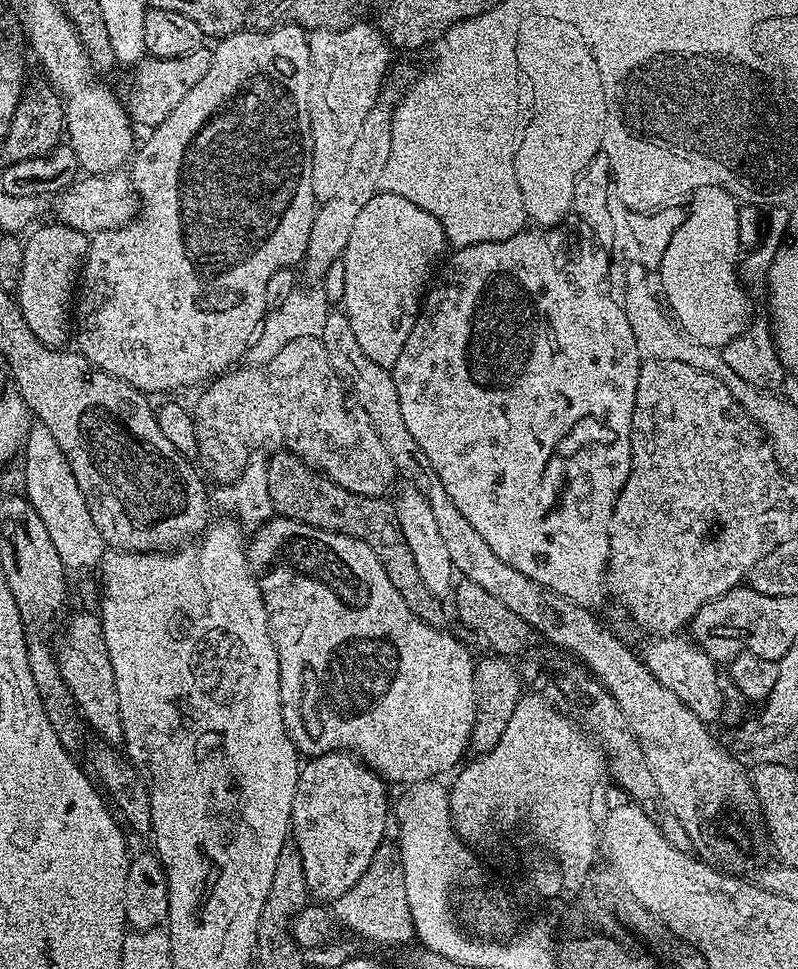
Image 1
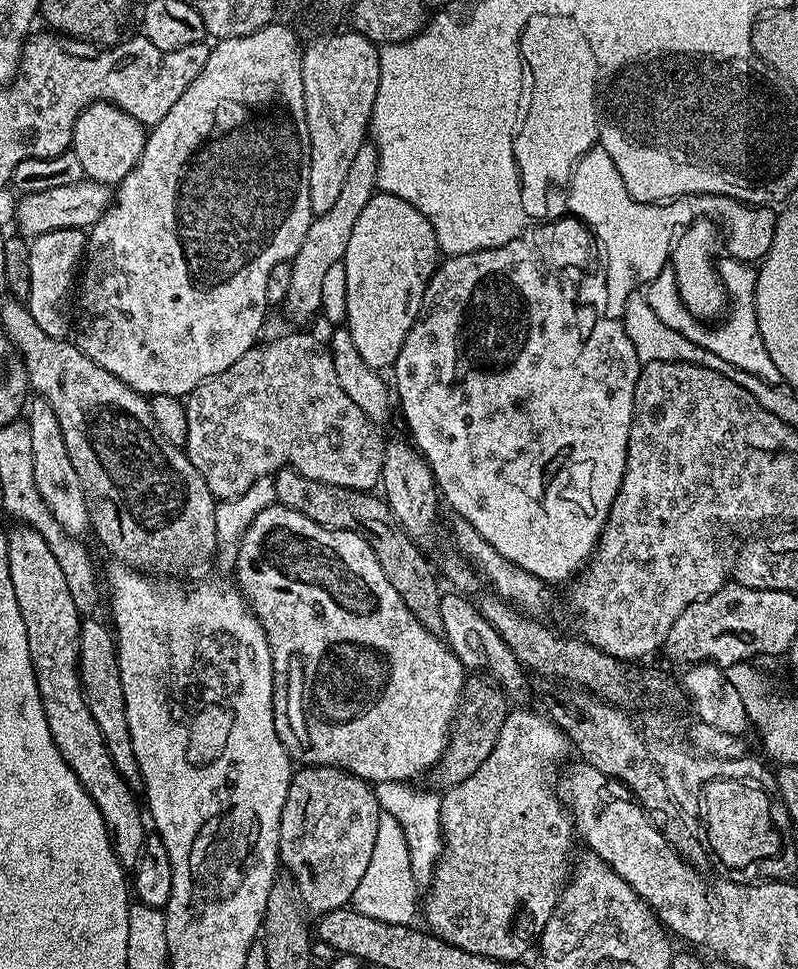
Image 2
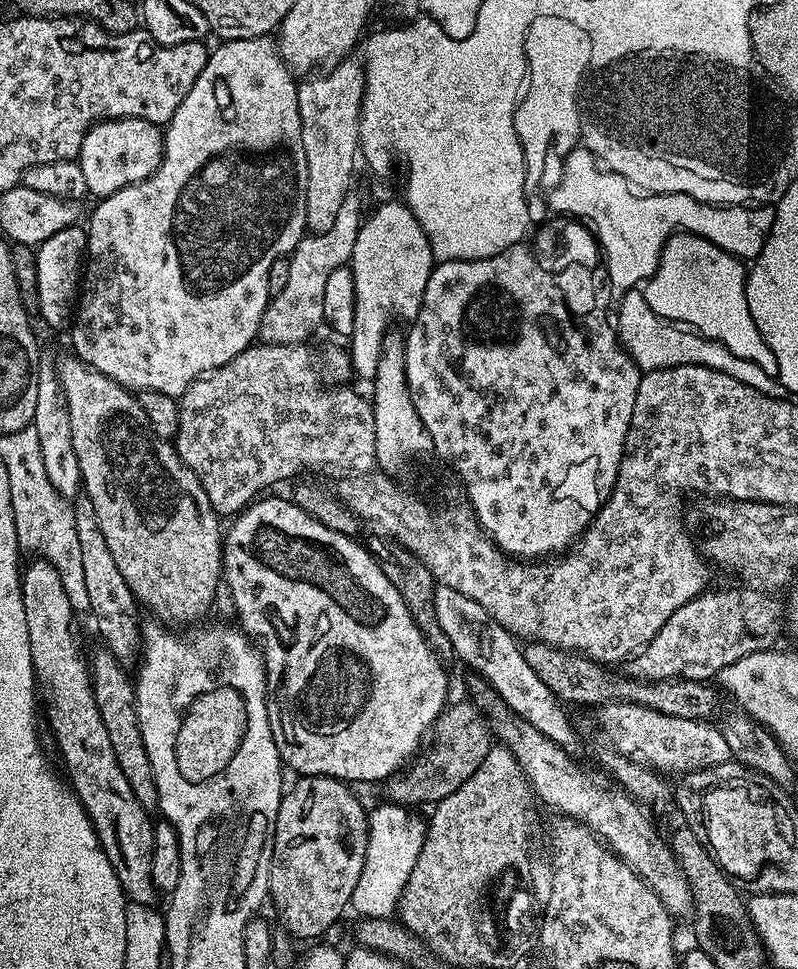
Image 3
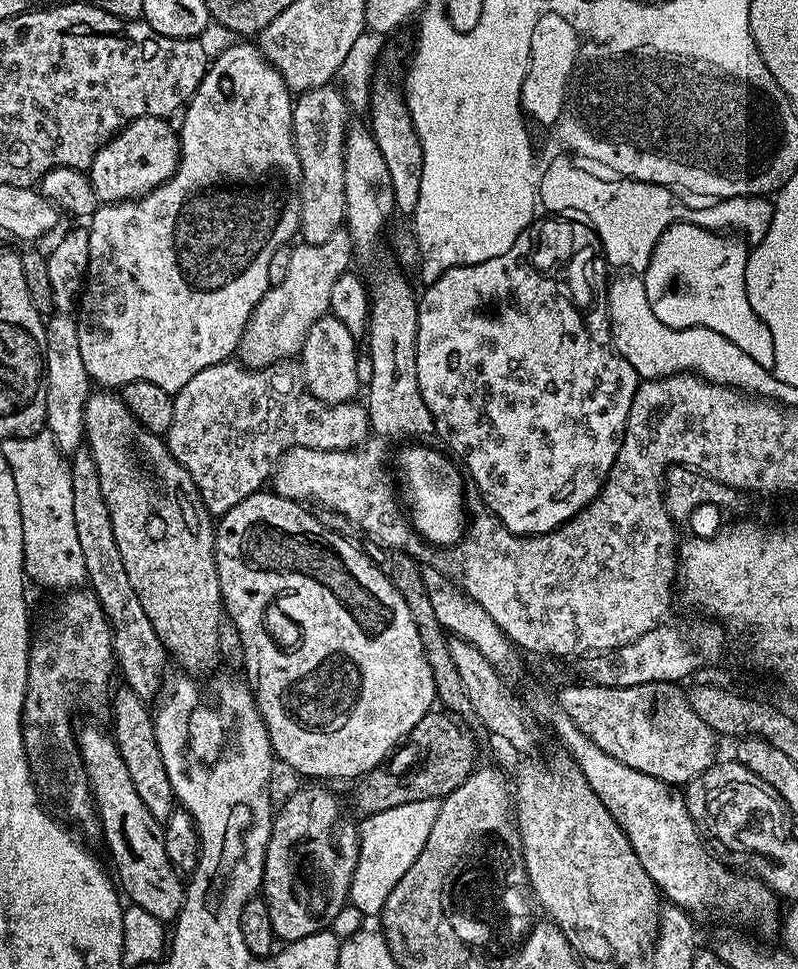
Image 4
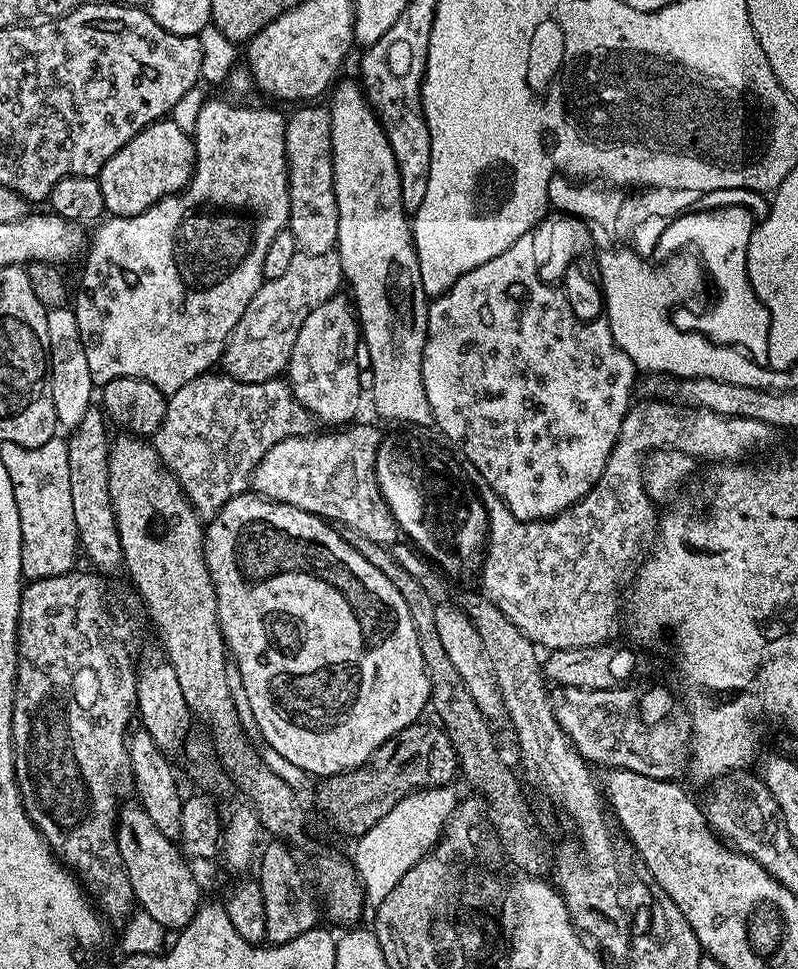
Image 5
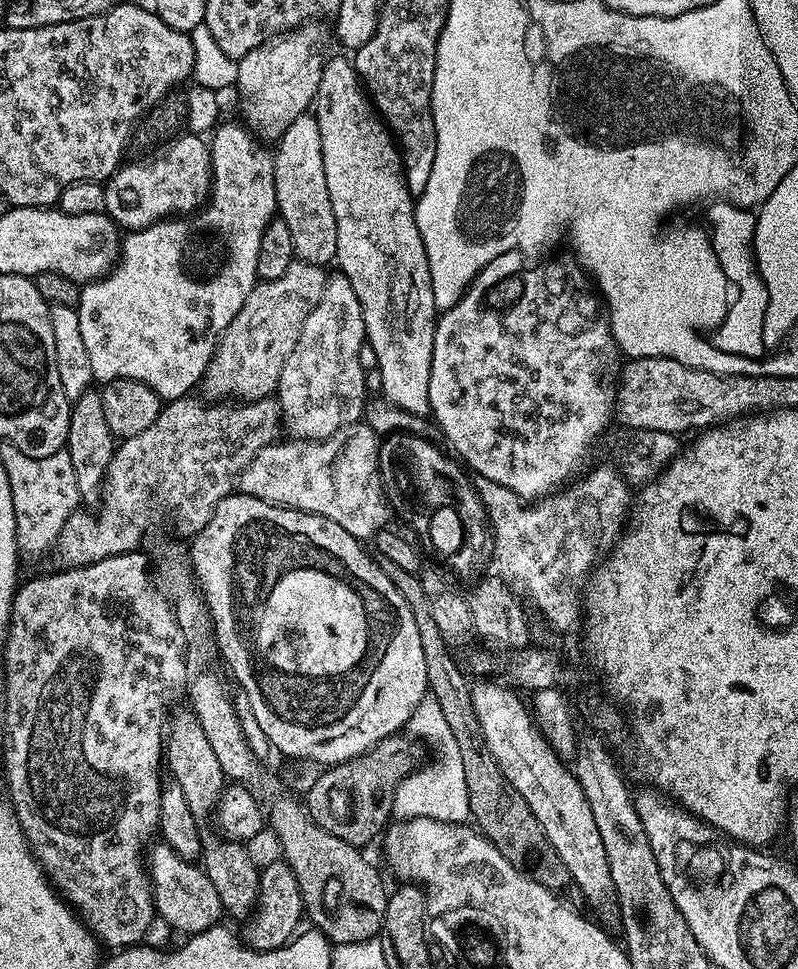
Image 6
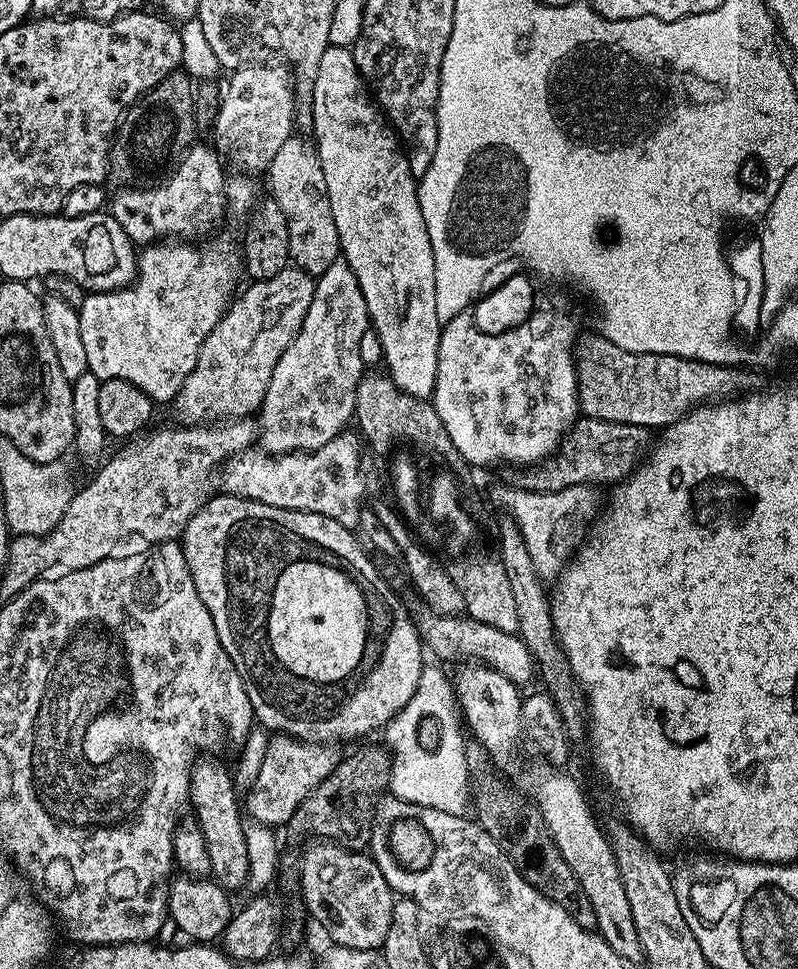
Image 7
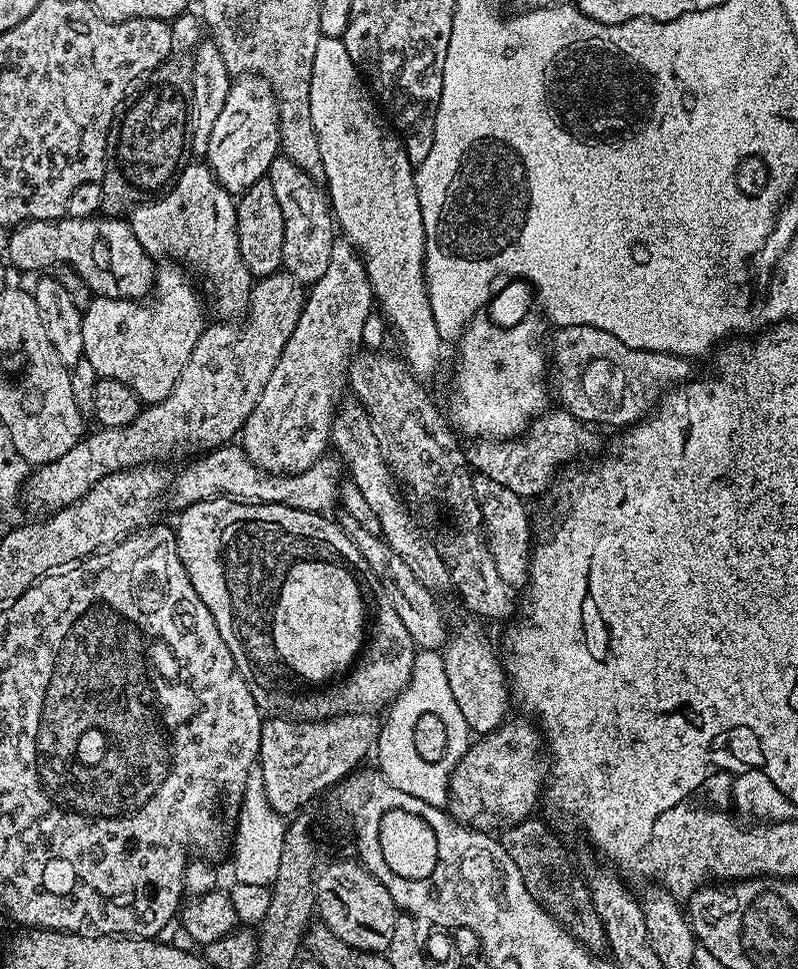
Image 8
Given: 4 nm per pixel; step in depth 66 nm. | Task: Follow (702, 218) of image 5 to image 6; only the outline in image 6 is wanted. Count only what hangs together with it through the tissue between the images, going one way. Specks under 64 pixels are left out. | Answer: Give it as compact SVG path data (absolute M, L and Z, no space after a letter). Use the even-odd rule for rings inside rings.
M715 201L707 208L709 240L722 266L729 285L735 288L732 316L728 316L728 328L720 334L720 348L732 348L733 352L748 352L756 355L760 352L760 322L767 308L767 297L764 290L758 287L760 273L752 251L753 236L756 233L756 215L751 209L740 208L728 201Z

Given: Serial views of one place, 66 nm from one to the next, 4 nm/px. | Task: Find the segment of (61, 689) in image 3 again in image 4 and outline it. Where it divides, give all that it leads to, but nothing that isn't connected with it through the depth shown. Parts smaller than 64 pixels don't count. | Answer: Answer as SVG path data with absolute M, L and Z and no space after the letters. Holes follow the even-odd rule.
M84 728L81 732L79 729L75 737L98 824L100 820L100 832L108 847L108 856L116 867L114 876L123 895L127 899L129 896L133 905L142 907L154 918L163 922L175 921L184 905L186 884L166 854L161 821L156 820L154 814L146 810L146 802L138 798L138 790L134 790L134 782L130 782L126 762L122 762L122 754L118 754L116 741L105 729L104 732L100 728Z

